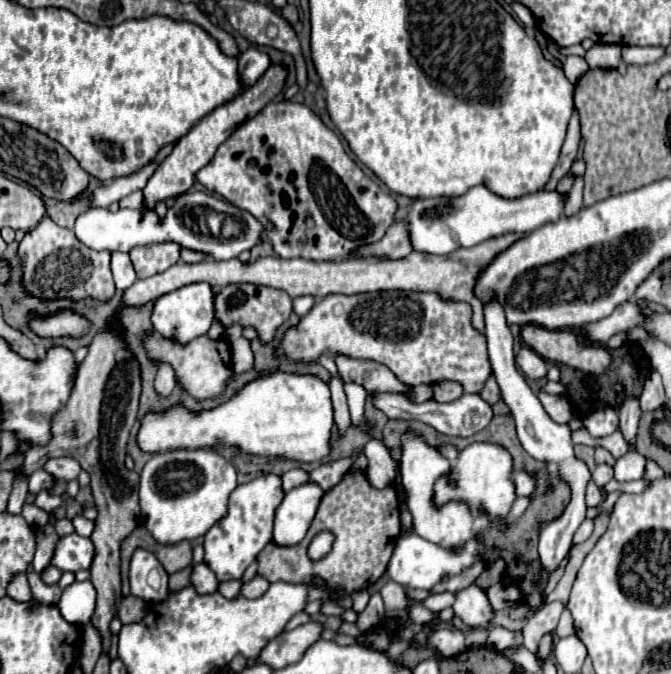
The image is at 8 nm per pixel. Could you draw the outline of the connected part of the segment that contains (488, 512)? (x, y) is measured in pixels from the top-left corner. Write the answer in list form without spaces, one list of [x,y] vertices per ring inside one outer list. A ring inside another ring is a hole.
[[[471,443],[457,455],[451,471],[435,481],[433,505],[441,507],[451,501],[461,501],[477,515],[485,515],[491,521],[497,521],[509,515],[517,499],[515,481],[513,481],[513,457],[499,443]]]

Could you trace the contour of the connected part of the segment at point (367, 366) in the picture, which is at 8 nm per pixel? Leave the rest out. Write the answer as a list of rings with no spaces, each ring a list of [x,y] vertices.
[[[335,357],[339,375],[345,383],[357,383],[365,387],[369,393],[411,393],[413,387],[397,381],[393,371],[385,369],[385,365],[367,361],[367,359],[351,359],[351,357]]]

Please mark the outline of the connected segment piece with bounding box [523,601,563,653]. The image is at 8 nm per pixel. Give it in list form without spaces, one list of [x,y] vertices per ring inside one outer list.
[[[553,601],[553,603],[547,603],[541,611],[537,611],[529,623],[523,627],[523,643],[525,647],[535,653],[537,651],[537,643],[539,639],[553,631],[557,627],[557,621],[559,621],[559,615],[563,611],[563,603],[561,601]]]

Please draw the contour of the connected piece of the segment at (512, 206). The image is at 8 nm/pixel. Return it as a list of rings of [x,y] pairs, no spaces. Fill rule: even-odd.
[[[475,185],[461,197],[415,199],[411,205],[397,209],[395,221],[407,221],[413,251],[429,255],[447,255],[455,249],[473,247],[493,237],[501,237],[507,233],[525,235],[545,223],[555,223],[563,215],[567,197],[567,193],[543,189],[519,199],[503,199],[491,193],[485,185]]]

